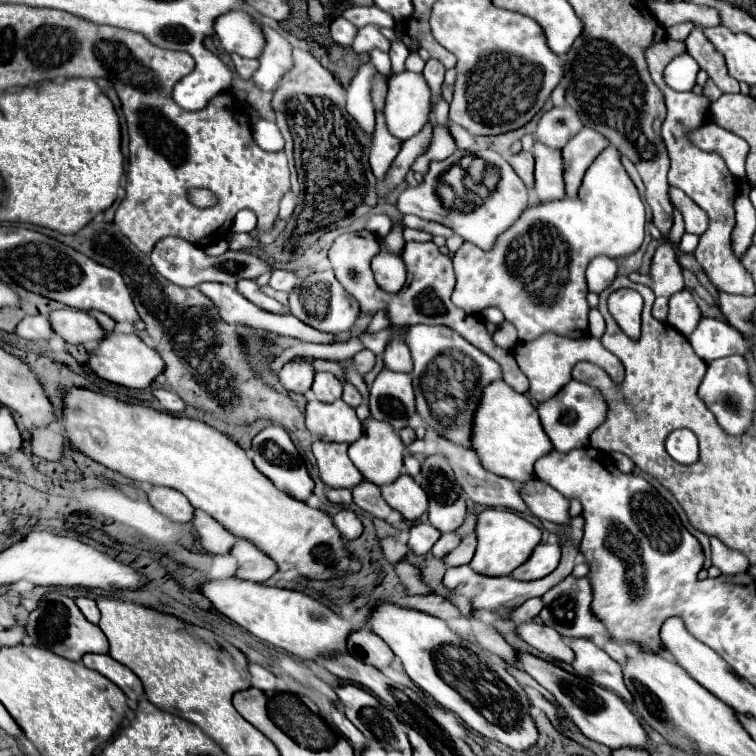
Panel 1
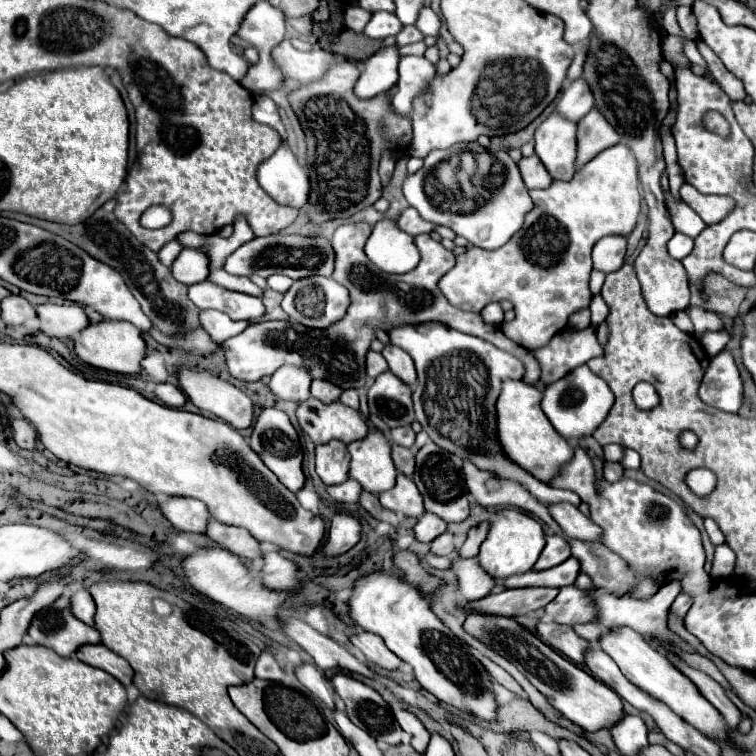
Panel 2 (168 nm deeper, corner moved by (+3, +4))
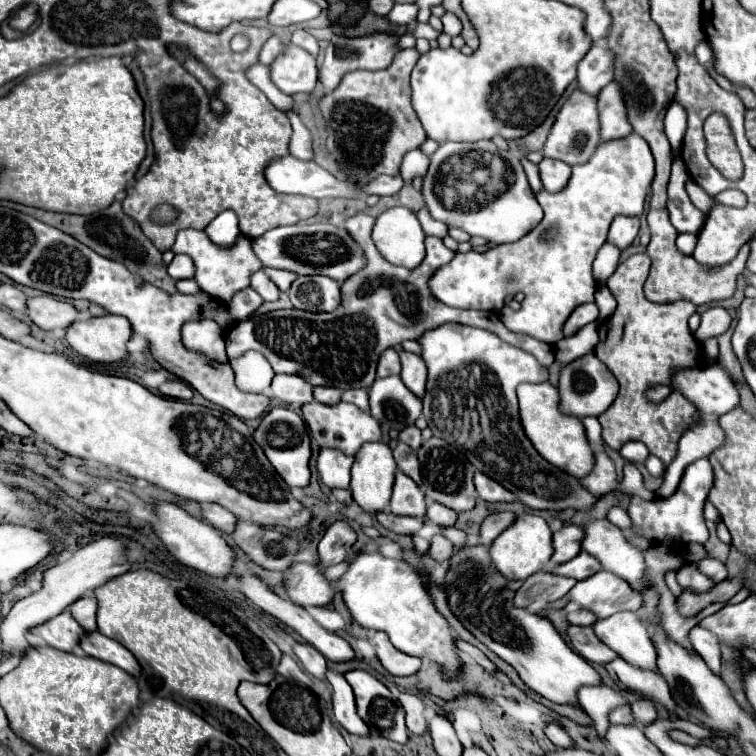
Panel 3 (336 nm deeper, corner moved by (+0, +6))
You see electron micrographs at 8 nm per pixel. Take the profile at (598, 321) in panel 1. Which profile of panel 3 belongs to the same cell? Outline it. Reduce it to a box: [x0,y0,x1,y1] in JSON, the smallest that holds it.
[596,285,616,321]

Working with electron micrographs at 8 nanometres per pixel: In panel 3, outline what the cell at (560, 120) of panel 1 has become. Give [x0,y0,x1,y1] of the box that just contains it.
[578,45,614,97]

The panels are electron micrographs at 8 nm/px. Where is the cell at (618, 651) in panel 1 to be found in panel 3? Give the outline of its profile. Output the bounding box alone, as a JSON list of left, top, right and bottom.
[568,609,596,627]

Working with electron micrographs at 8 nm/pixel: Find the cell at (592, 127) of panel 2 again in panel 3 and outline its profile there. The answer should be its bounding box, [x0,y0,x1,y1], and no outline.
[598,81,632,143]

